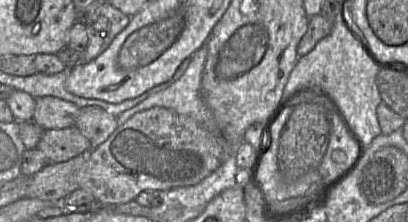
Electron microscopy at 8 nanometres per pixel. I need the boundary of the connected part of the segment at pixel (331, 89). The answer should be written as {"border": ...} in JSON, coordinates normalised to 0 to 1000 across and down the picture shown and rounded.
{"border":[[[821,90],[806,158],[789,171],[752,248],[733,257],[694,405],[691,450],[718,414],[782,392],[821,464],[850,577],[895,658],[934,604],[924,486],[936,459],[924,387],[931,293],[887,185],[841,90]]]}

